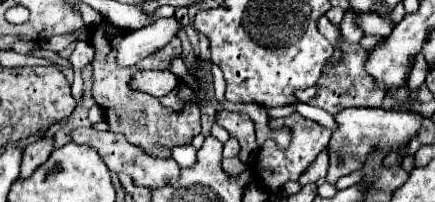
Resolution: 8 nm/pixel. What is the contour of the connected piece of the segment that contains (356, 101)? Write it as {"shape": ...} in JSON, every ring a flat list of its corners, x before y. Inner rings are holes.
{"shape":[[341,44,343,48,343,62,327,68,325,74,319,78,319,82,307,90,297,90,297,100,323,108,329,114,339,114,341,110,349,108,349,106,365,106,365,108,381,108,383,100,385,100,385,90,381,90,377,84,373,84,373,78,369,78,369,74,365,74,365,58,369,56,369,52,361,46,361,44]]}

